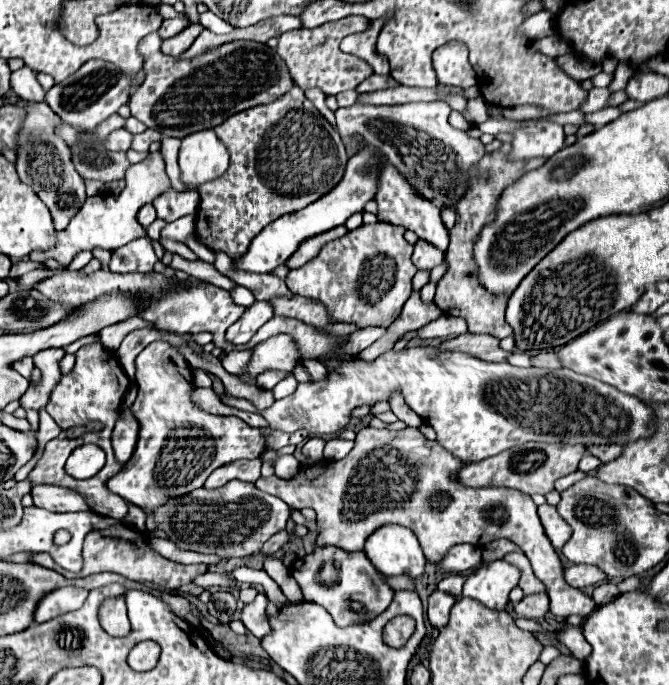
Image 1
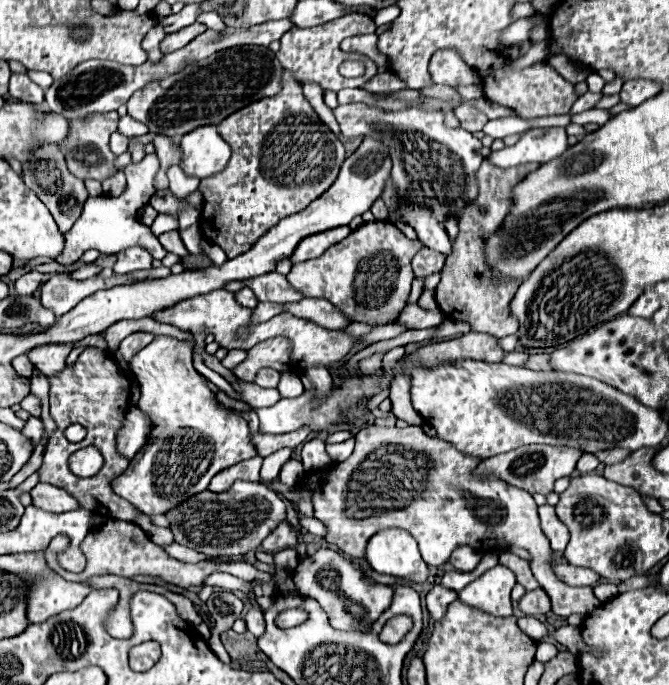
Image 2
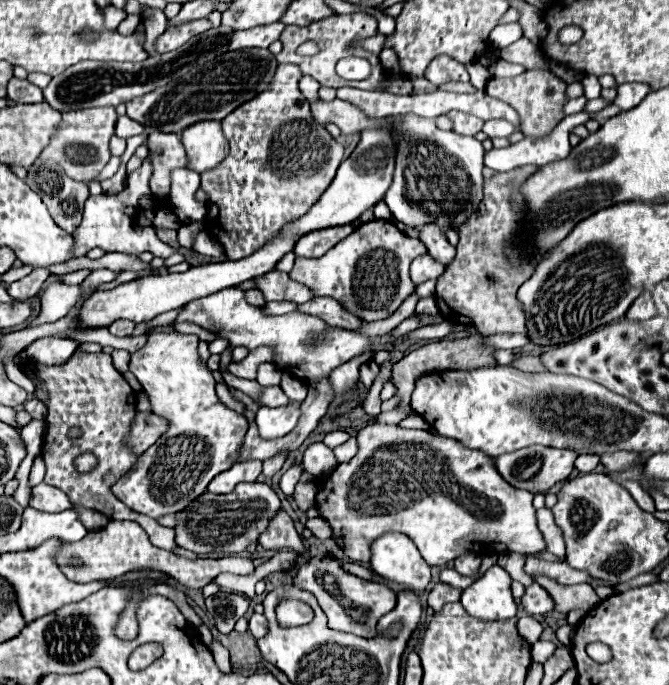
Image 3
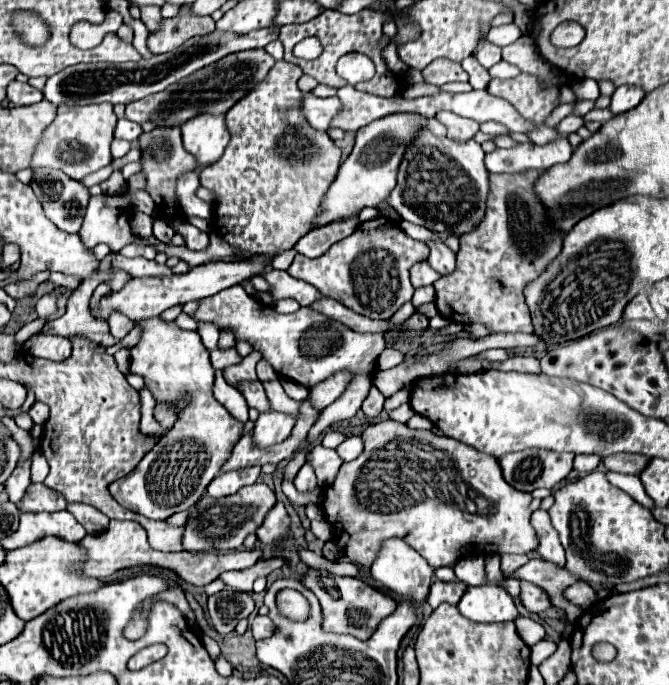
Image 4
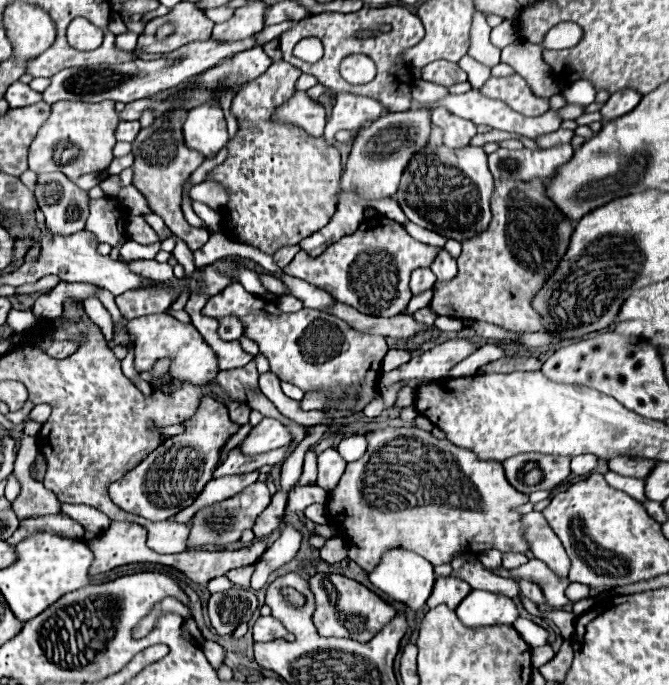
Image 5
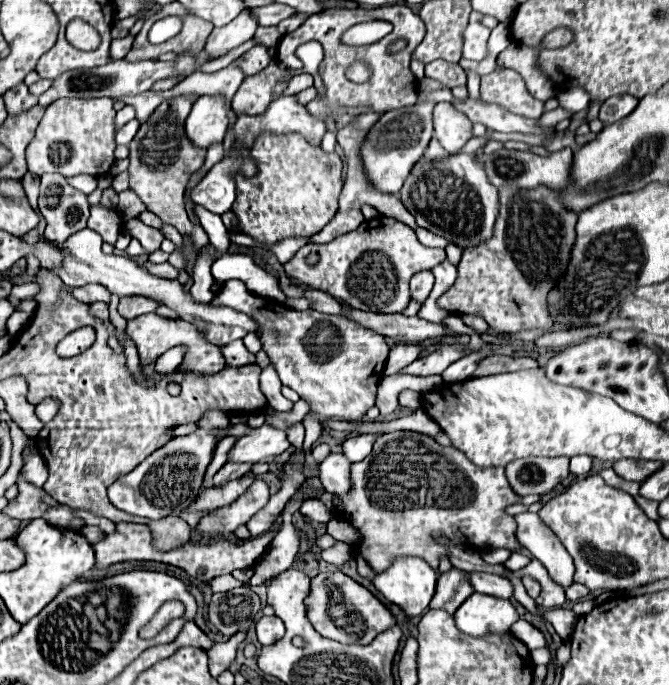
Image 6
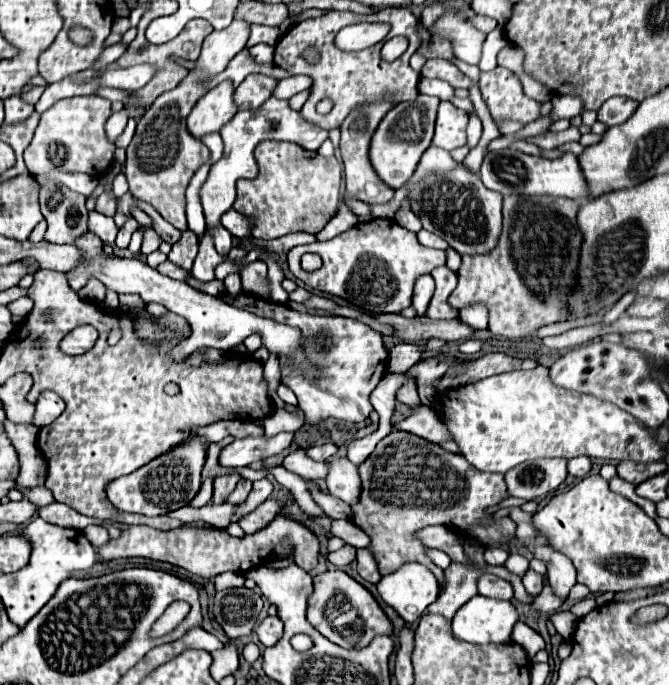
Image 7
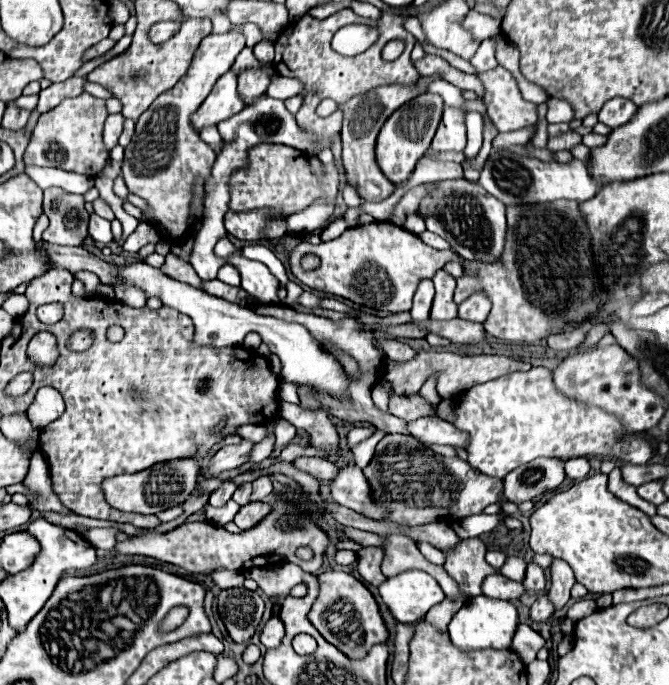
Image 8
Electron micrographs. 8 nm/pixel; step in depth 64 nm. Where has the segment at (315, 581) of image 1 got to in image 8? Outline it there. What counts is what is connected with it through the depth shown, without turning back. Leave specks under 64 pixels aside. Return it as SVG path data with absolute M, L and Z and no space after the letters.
M324 572L318 576L320 592L308 612L308 620L318 628L318 632L336 648L340 648L346 656L360 658L366 656L372 644L382 644L388 640L388 630L384 618L378 610L374 596L368 588L358 582L354 576L346 572Z

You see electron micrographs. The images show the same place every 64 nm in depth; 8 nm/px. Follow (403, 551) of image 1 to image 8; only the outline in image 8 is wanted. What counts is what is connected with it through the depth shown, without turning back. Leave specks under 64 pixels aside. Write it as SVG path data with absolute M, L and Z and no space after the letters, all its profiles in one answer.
M404 570L386 578L386 582L378 586L378 592L392 616L402 624L418 622L434 604L444 600L438 582L424 570Z

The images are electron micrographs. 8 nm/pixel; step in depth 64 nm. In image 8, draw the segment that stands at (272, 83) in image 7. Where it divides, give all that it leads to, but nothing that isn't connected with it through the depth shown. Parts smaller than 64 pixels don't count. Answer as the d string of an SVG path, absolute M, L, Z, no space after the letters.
M246 70L238 76L238 94L244 104L250 104L262 96L270 86L270 76L264 70Z

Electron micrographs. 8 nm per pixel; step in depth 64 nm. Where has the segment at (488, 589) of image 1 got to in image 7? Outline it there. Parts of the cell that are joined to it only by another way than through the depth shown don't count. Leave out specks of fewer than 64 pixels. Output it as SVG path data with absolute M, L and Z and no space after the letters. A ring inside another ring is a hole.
M488 548L484 552L484 560L486 564L492 564L492 566L502 566L506 560L508 560L508 552L506 550L500 550L500 548ZM474 596L452 618L452 632L472 644L508 642L516 622L518 612L510 602Z

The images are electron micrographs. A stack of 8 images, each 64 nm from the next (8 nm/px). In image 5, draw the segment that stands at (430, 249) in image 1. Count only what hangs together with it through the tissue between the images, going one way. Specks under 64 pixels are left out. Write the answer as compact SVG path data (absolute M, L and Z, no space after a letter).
M416 268L412 272L412 278L410 278L410 288L412 288L412 294L420 294L424 290L430 290L436 282L436 276L430 268Z

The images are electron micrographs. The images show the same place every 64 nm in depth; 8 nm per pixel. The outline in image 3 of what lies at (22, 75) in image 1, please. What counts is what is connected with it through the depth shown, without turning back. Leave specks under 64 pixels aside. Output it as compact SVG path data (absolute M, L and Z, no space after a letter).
M12 78L8 82L8 98L18 102L18 104L40 104L40 102L44 102L42 90L34 84L30 84L28 80L20 80L20 78Z

